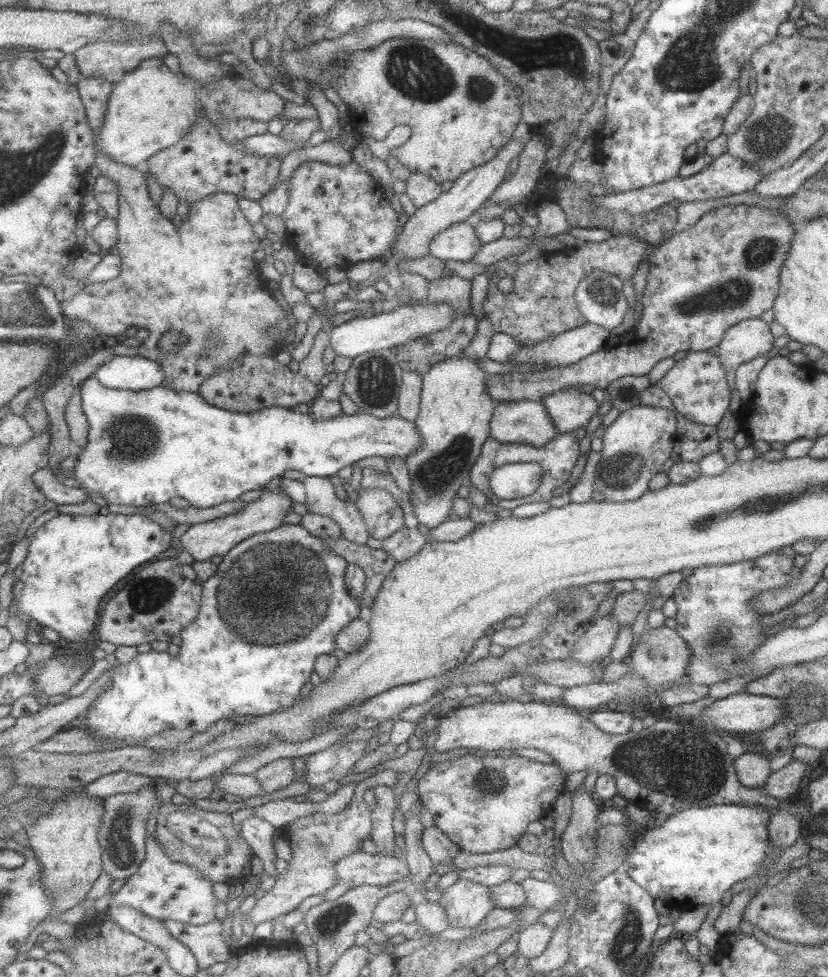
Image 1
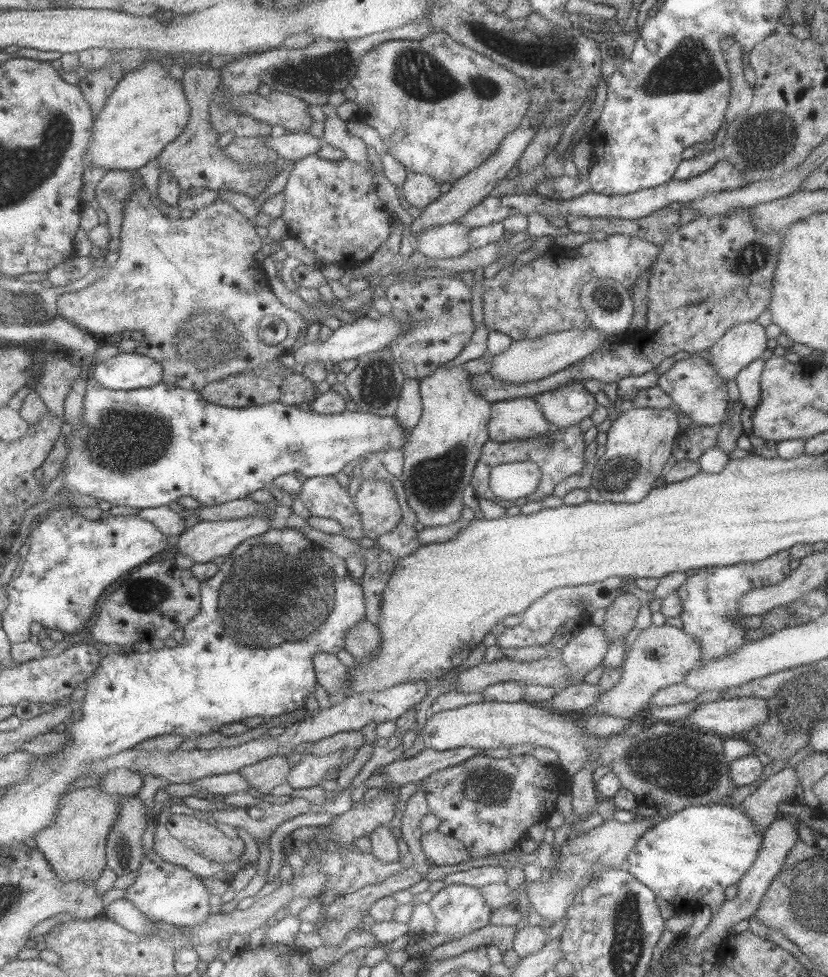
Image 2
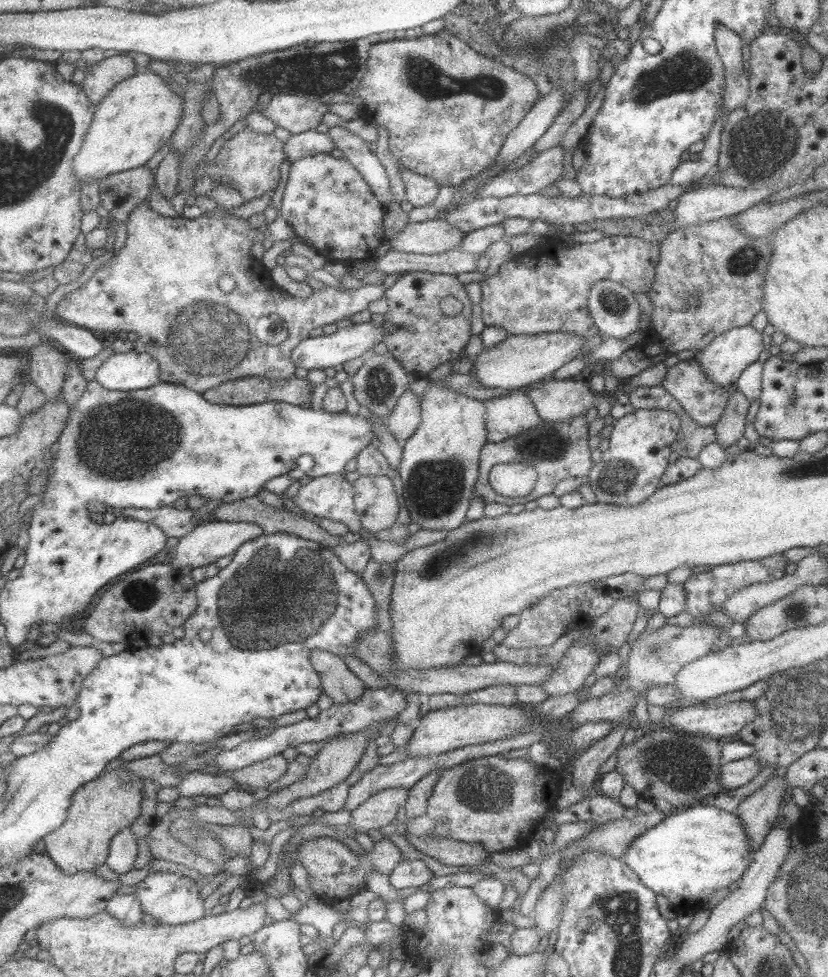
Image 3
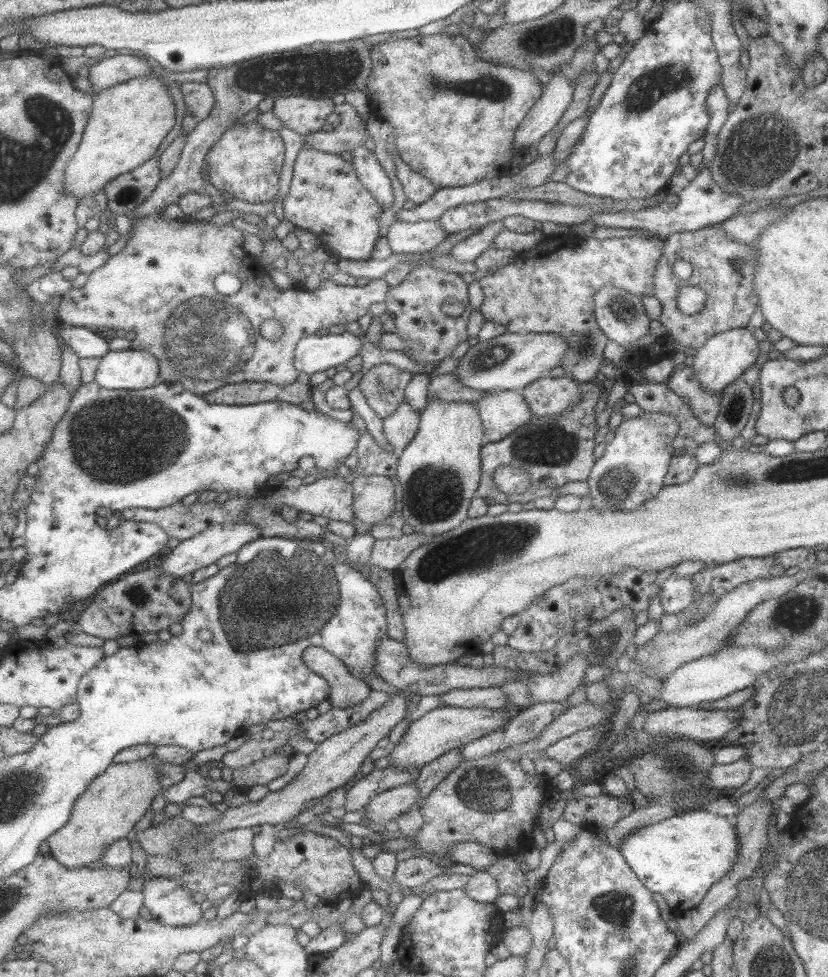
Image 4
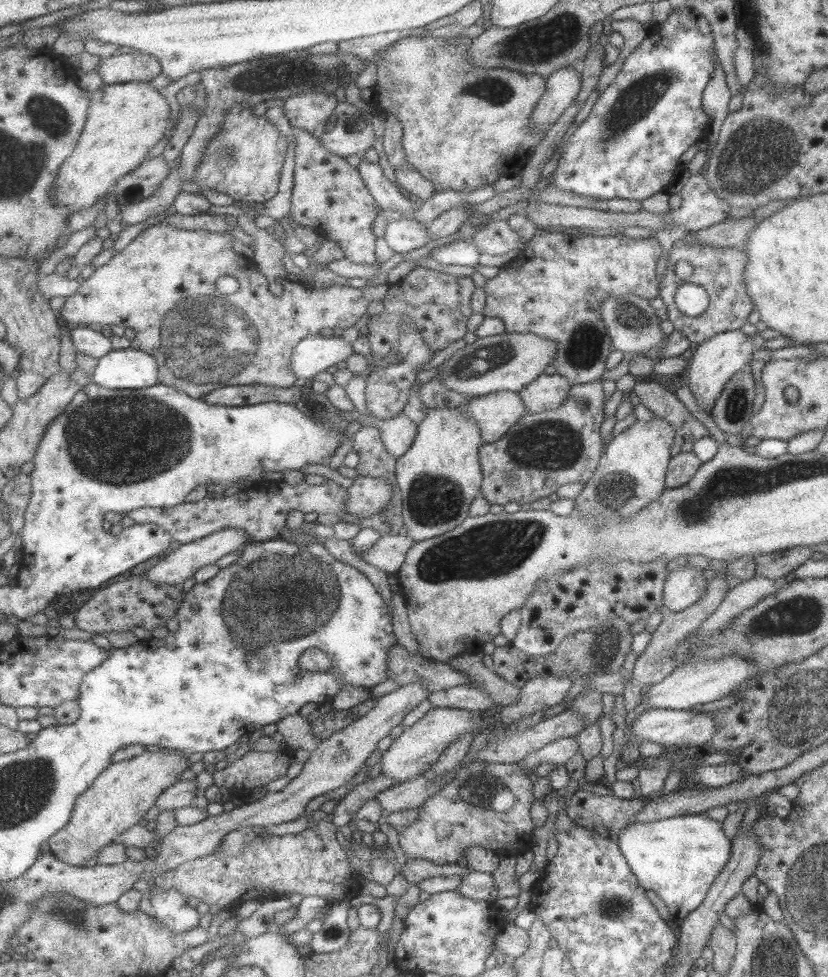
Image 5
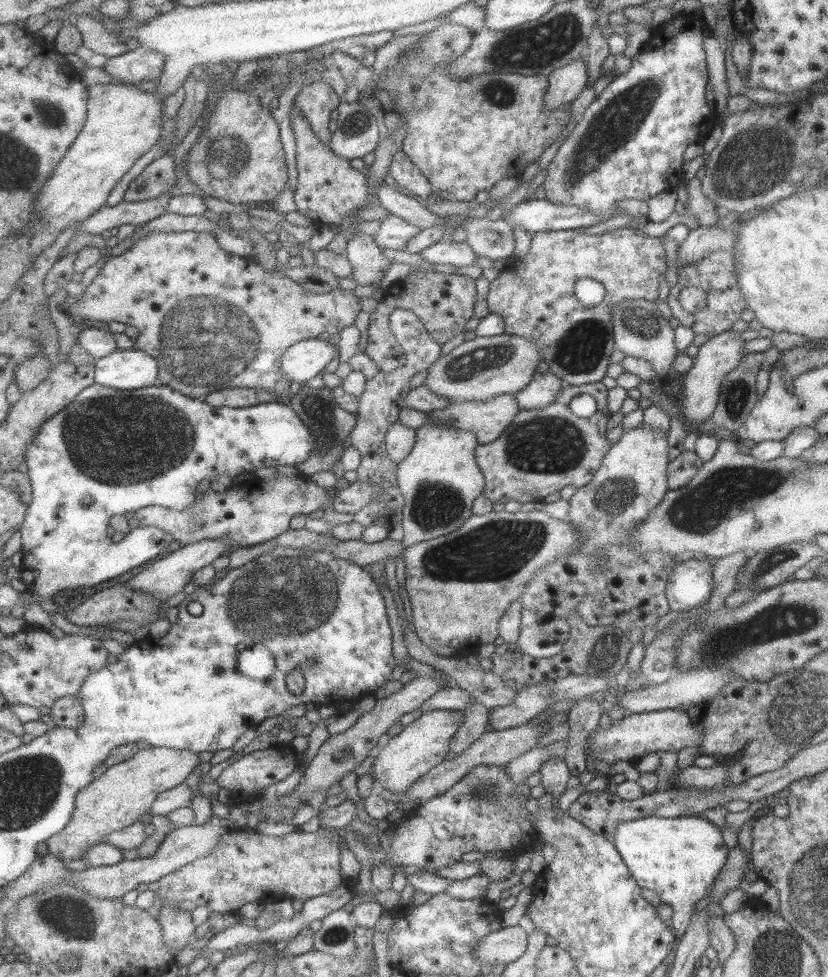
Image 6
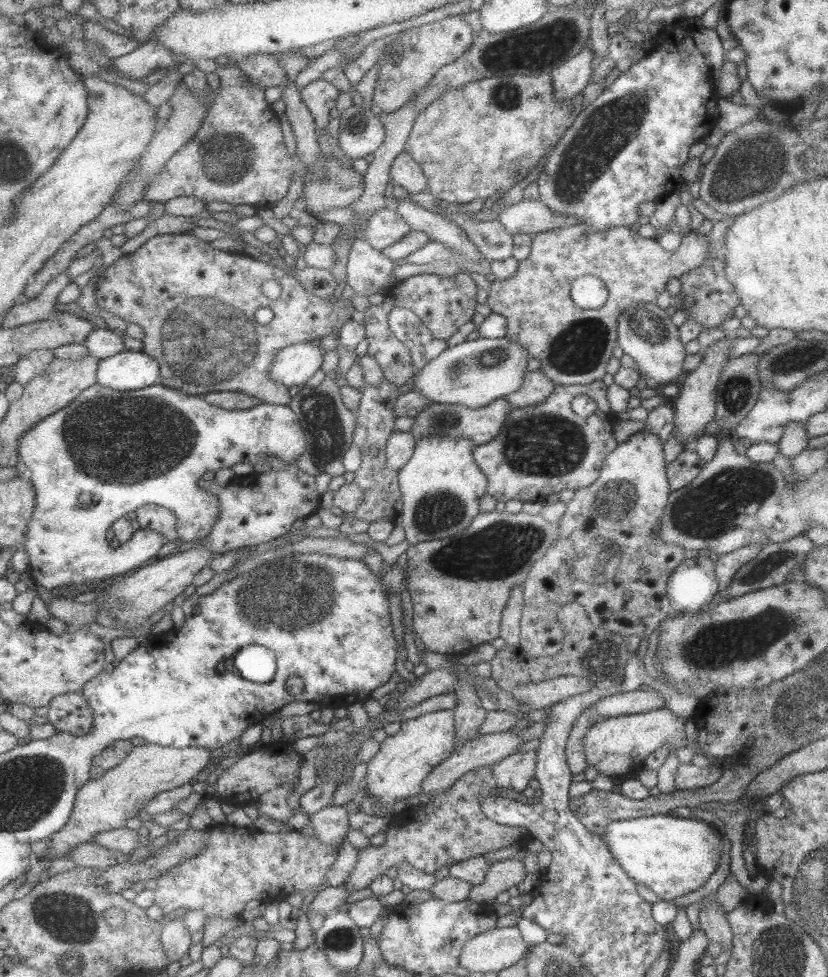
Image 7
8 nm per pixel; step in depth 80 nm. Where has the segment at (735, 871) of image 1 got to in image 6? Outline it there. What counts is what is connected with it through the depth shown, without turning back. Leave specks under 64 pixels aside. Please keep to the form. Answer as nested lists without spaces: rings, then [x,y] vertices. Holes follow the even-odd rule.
[[[649,815],[622,822],[617,825],[613,844],[637,886],[654,892],[671,909],[669,928],[681,936],[689,926],[695,904],[706,897],[707,886],[723,868],[729,851],[721,839],[721,828],[702,815],[675,818]]]

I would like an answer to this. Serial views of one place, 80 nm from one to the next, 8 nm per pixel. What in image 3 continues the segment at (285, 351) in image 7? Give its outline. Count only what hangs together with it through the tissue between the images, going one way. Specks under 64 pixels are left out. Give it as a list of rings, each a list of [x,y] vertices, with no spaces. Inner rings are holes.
[[[368,321],[361,322],[360,324],[353,323],[352,326],[337,329],[333,334],[327,336],[323,336],[322,334],[315,338],[308,336],[305,340],[295,345],[290,354],[290,361],[295,367],[300,366],[305,370],[318,368],[331,372],[334,369],[338,369],[341,364],[348,360],[362,357],[364,353],[371,352],[373,344],[382,342],[385,333],[386,330],[383,325],[376,326],[371,321]]]

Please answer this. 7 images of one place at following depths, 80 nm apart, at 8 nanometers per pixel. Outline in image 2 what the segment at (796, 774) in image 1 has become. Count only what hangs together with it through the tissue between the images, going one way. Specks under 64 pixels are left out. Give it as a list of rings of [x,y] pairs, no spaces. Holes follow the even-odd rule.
[[[783,767],[777,773],[763,780],[751,794],[740,802],[739,807],[748,814],[748,817],[752,818],[758,829],[763,832],[780,814],[777,804],[789,800],[795,794],[795,788],[798,785],[795,767]]]

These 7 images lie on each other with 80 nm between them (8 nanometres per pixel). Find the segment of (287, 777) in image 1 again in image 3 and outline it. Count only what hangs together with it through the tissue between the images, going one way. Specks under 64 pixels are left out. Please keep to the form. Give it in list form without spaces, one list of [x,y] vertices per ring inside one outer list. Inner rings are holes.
[[[280,754],[249,766],[229,772],[237,784],[247,784],[251,789],[265,788],[281,778],[286,773],[288,762]]]

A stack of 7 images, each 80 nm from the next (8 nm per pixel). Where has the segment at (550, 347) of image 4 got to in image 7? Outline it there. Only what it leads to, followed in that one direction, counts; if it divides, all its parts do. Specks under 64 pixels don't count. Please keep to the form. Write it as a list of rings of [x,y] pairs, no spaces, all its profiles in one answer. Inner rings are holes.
[[[475,338],[474,340],[463,341],[445,350],[437,357],[430,360],[423,368],[420,368],[414,378],[413,391],[423,393],[423,396],[433,403],[441,404],[464,404],[469,408],[479,408],[489,404],[492,400],[504,398],[508,394],[515,392],[521,386],[522,378],[526,373],[528,352],[508,338]]]

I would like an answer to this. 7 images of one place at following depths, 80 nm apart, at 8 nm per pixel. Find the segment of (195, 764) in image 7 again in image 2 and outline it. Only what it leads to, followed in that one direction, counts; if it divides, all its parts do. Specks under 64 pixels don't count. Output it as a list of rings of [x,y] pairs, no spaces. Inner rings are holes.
[[[100,783],[94,787],[75,789],[62,796],[54,821],[42,828],[34,840],[63,882],[82,880],[91,886],[108,867],[106,838],[112,824],[118,821],[123,797],[121,794],[107,794],[100,788]]]

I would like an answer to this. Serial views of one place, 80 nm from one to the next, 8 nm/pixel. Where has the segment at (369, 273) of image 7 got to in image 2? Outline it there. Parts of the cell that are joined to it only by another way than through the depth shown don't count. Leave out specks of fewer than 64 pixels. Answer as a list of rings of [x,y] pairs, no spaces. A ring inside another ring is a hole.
[[[314,154],[294,161],[283,187],[284,209],[280,218],[291,237],[313,252],[319,264],[368,260],[387,240],[394,217],[377,194],[370,172],[343,159],[323,160]]]

